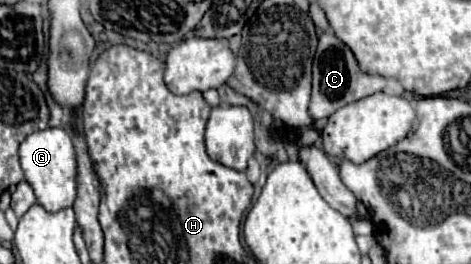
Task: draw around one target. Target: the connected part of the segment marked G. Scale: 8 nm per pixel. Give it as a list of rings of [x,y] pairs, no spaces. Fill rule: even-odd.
[[[49,127],[45,131],[35,131],[19,147],[21,169],[25,179],[31,183],[37,203],[41,203],[49,213],[57,213],[65,207],[73,207],[77,197],[77,157],[75,145],[63,127]]]

